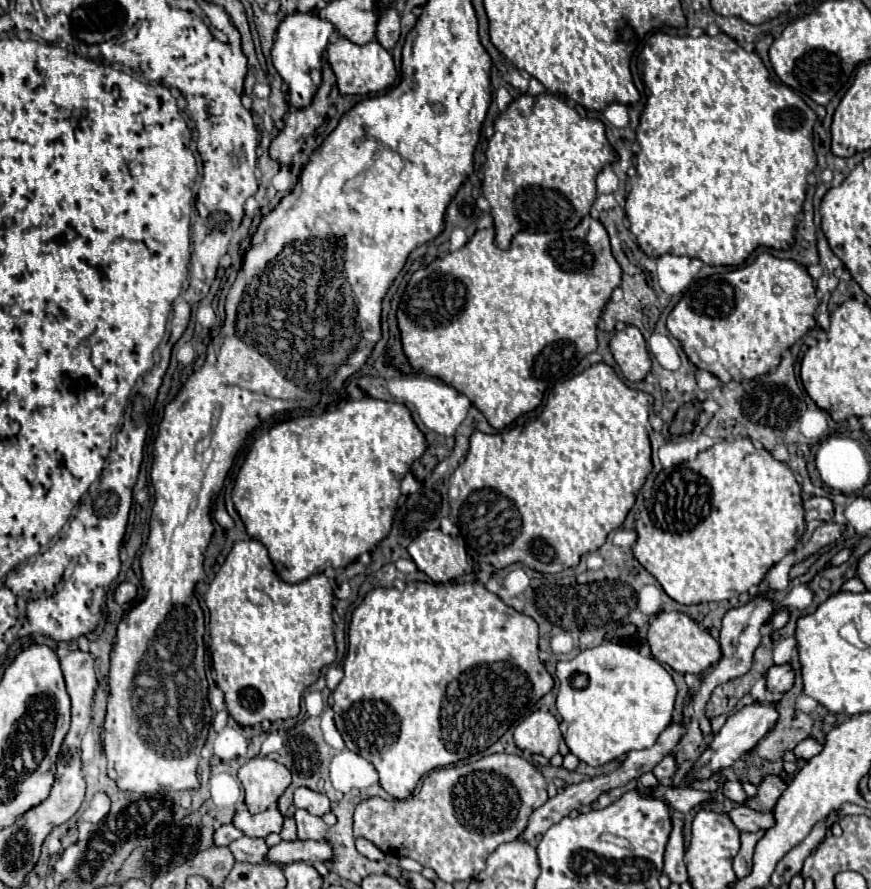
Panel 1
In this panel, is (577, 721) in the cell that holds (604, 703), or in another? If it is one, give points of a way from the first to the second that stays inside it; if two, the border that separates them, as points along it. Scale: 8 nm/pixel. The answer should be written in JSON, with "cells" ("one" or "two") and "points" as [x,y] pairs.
{"cells":"one","points":[[592,716]]}

